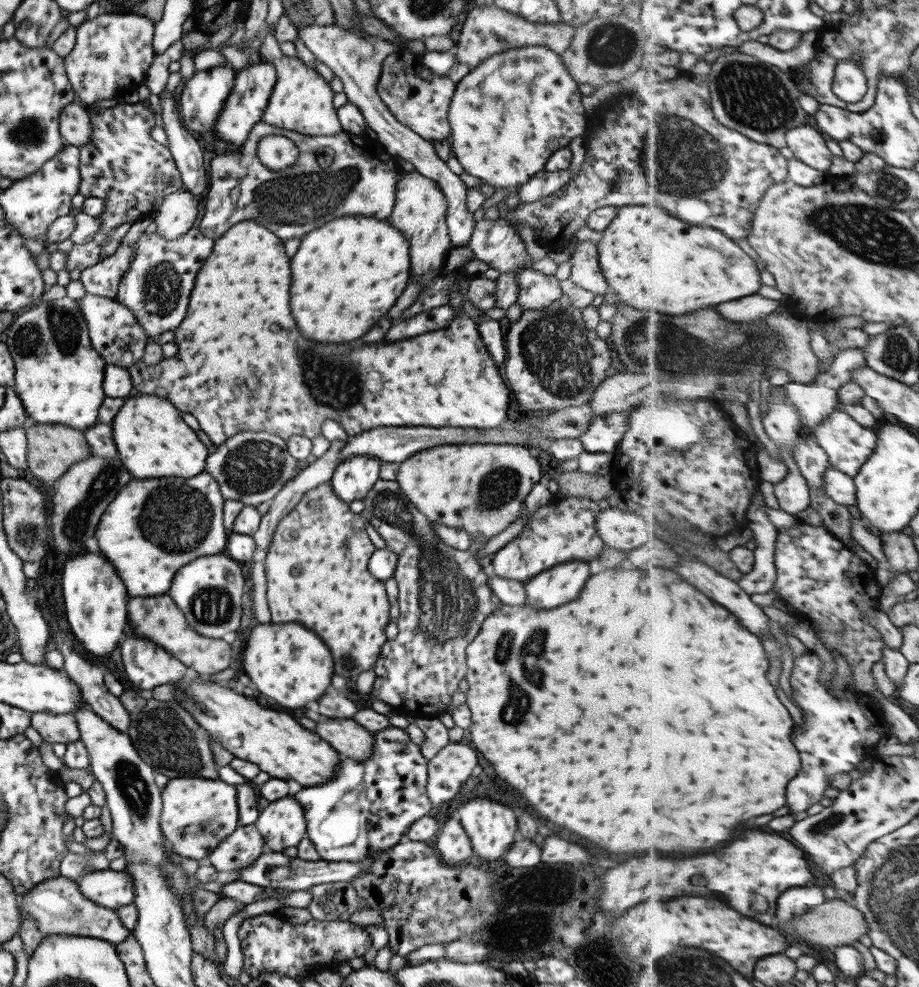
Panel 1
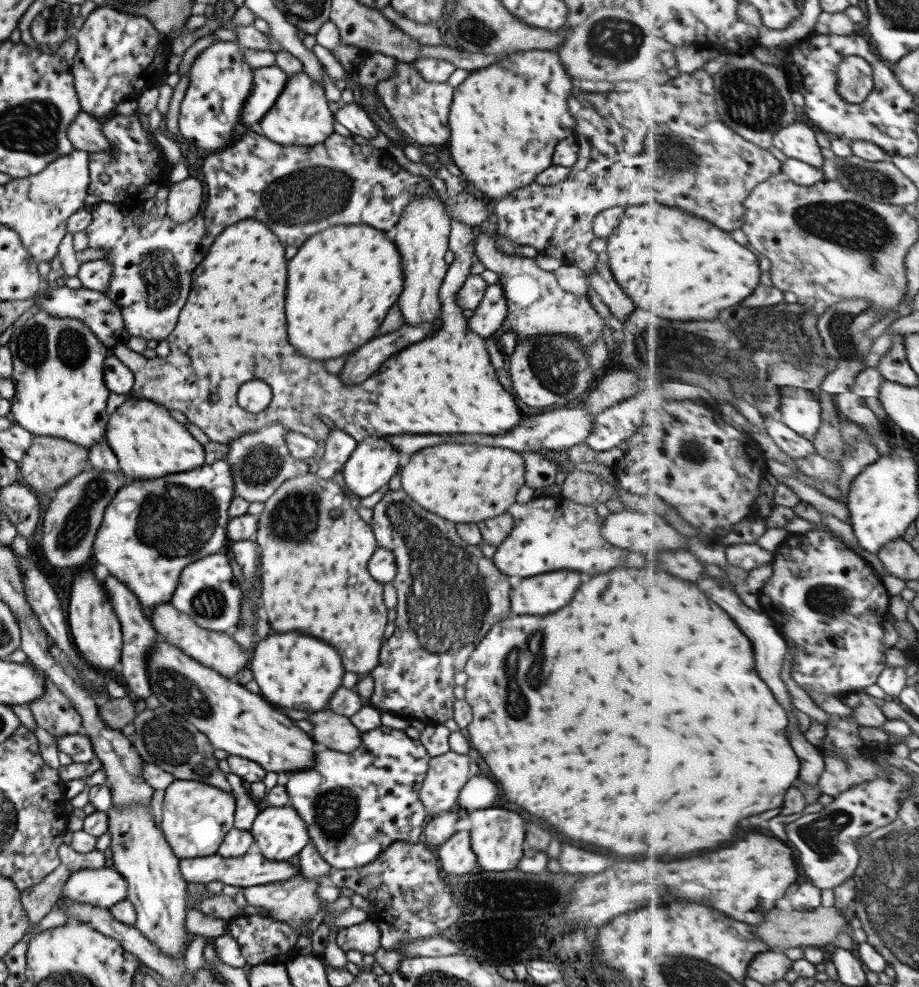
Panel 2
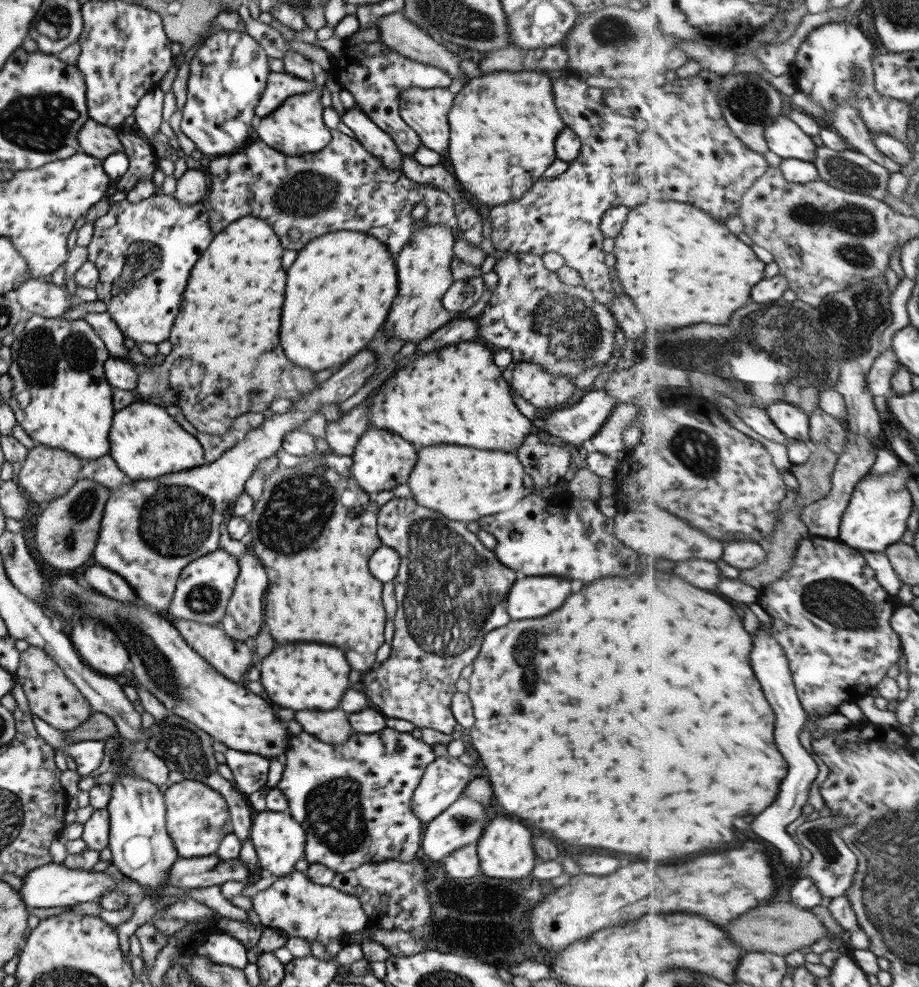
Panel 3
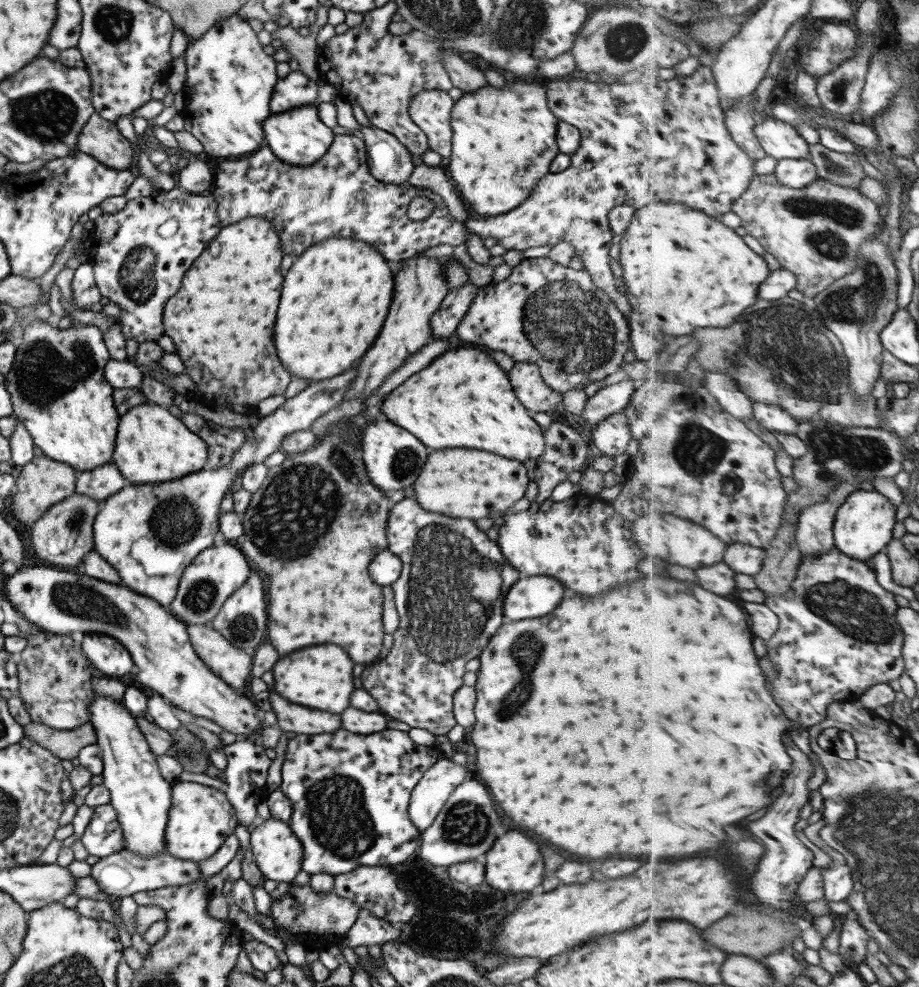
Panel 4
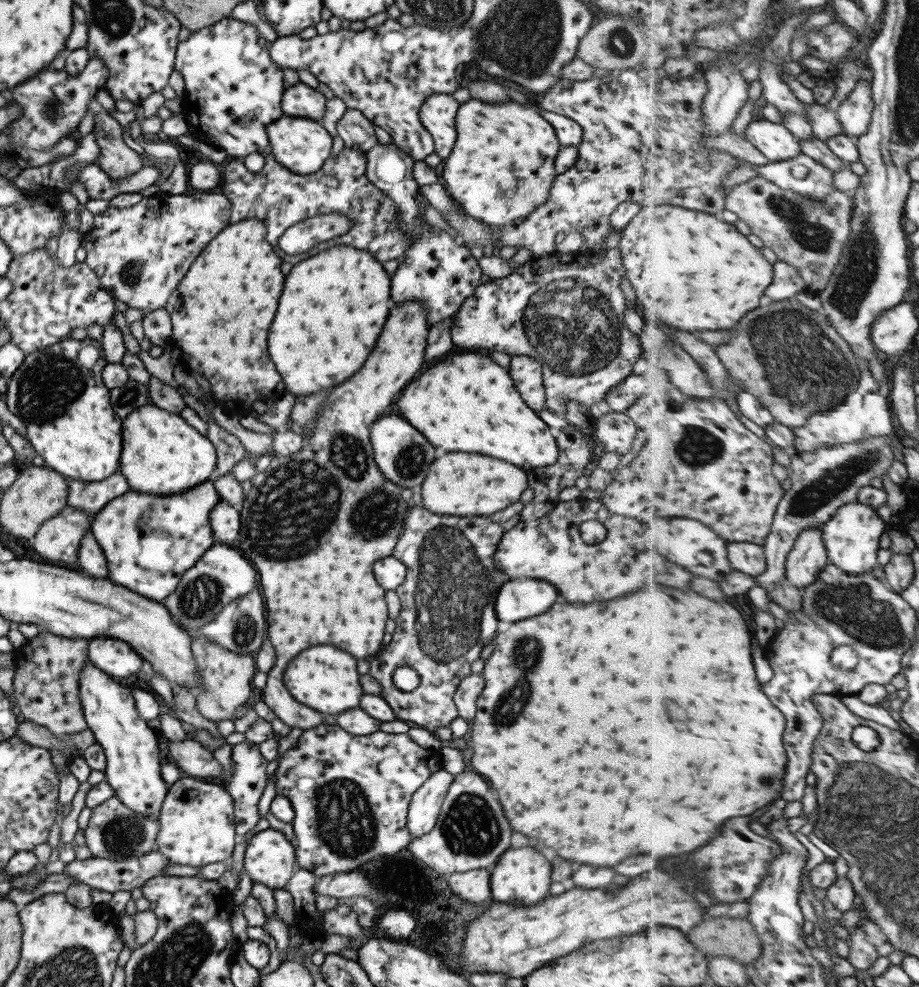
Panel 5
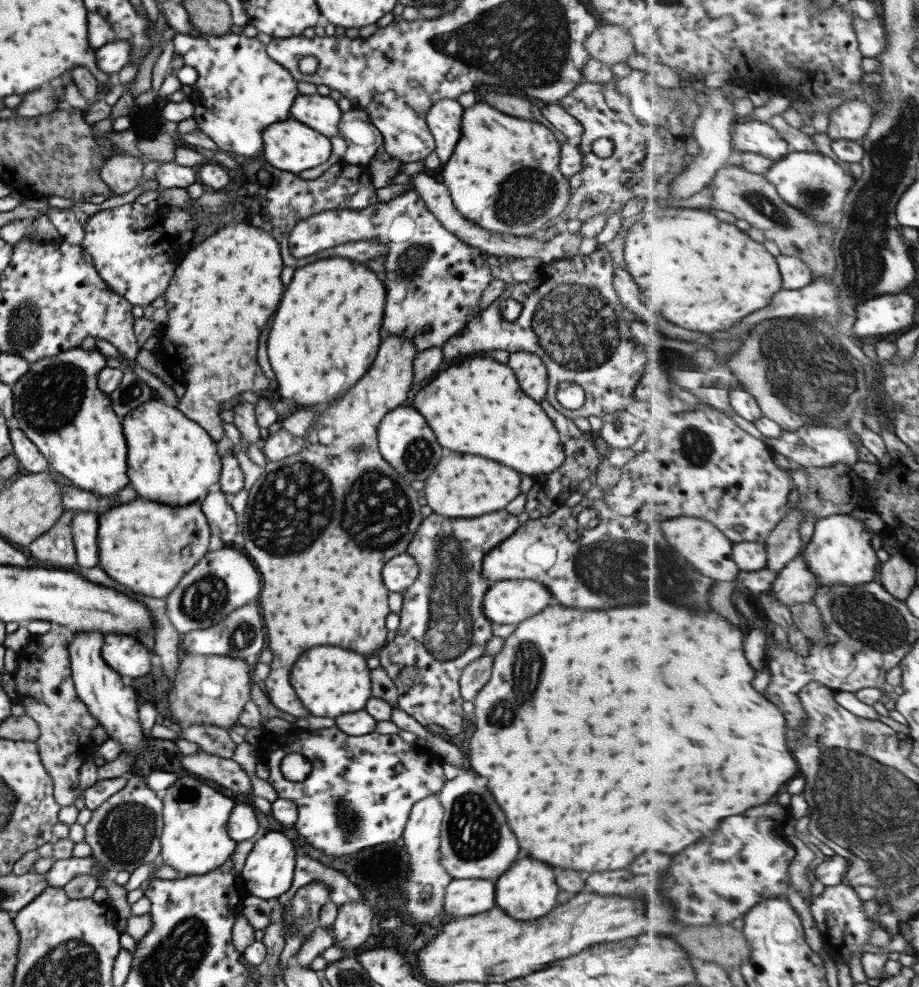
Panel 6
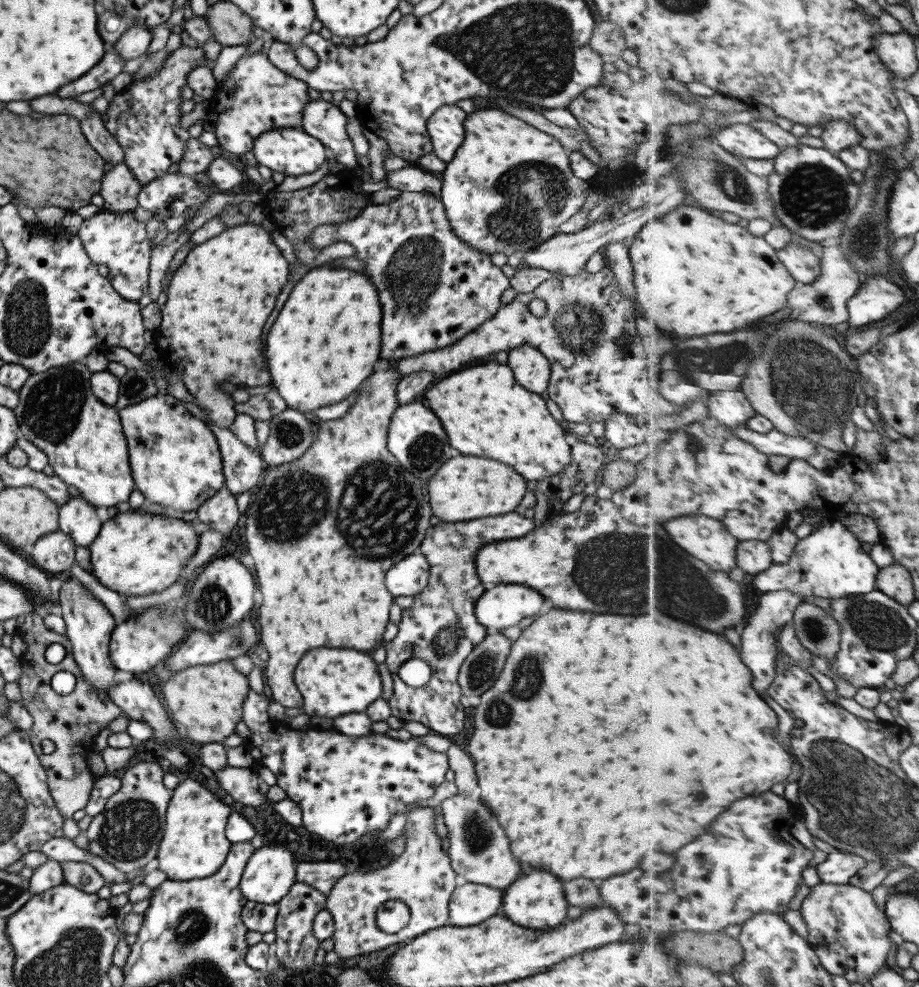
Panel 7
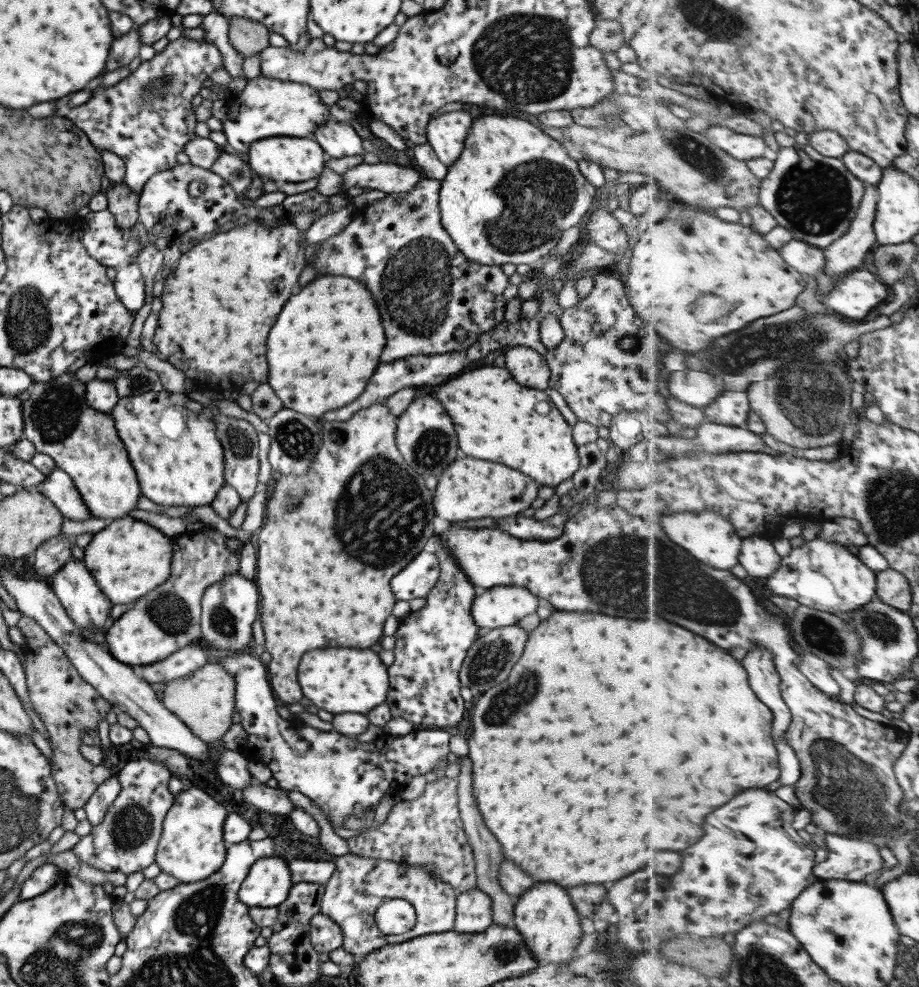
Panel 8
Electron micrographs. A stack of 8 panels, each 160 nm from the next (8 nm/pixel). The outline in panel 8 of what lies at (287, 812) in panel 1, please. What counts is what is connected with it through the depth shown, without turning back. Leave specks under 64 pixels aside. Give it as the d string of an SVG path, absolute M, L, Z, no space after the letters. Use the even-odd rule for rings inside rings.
M279 857L257 858L239 885L239 902L248 907L276 907L286 899L292 882L287 863Z

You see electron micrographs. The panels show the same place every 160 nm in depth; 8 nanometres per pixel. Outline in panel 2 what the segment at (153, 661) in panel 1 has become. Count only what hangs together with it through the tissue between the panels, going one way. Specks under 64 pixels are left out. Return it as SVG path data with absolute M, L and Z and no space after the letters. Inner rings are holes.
M109 575L102 580L101 588L110 598L114 613L120 622L122 634L122 647L119 664L122 666L121 672L125 680L126 688L135 699L145 699L150 695L150 684L146 673L146 654L152 648L158 634L152 629L151 621L147 617L147 608L143 608L135 595L123 586L115 577Z

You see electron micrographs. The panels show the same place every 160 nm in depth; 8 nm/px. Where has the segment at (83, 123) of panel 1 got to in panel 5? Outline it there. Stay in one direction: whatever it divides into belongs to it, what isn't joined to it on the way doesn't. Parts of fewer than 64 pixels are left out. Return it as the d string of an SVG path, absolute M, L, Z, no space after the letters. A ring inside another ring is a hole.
M95 114L92 133L99 148L98 166L114 181L130 177L146 163L141 155L123 143L121 132L119 123L110 114Z

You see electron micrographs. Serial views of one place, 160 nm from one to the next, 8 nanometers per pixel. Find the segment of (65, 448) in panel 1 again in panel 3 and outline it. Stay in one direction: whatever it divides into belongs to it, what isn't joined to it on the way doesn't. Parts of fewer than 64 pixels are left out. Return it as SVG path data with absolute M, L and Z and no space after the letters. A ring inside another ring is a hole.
M35 444L21 464L16 466L15 482L25 496L29 496L33 502L47 502L51 499L63 496L70 489L70 486L75 484L79 478L81 467L83 463L65 452L65 450L55 450L43 444Z

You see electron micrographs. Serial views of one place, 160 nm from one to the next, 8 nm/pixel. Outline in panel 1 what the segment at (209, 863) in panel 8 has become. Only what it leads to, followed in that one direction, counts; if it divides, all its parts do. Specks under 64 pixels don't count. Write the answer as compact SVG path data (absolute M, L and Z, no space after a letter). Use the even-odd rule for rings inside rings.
M172 778L161 791L160 832L179 857L203 863L212 850L237 829L235 787L220 779Z

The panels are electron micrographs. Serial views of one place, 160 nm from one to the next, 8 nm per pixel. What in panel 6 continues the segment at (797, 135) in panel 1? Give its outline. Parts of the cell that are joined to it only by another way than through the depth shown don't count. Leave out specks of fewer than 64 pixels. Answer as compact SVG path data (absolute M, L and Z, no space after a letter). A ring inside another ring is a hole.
M750 121L739 123L732 131L733 148L739 153L754 152L776 162L791 151L787 139L771 124Z

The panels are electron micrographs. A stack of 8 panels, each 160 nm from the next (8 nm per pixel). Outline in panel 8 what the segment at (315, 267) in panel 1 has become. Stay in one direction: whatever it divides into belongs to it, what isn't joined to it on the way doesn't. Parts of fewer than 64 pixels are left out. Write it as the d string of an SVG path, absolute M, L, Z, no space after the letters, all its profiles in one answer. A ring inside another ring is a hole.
M319 275L305 284L297 294L283 304L275 324L267 336L267 380L283 406L320 422L325 411L335 410L357 398L367 378L379 364L379 354L385 344L381 320L374 298L363 283L348 276Z

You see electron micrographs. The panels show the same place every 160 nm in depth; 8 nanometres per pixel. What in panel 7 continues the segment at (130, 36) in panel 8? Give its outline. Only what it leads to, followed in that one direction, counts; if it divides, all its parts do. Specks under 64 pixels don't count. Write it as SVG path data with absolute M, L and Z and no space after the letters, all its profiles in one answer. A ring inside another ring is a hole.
M106 44L101 60L73 82L69 82L69 84L61 86L59 90L55 90L55 96L60 99L74 99L82 92L100 88L121 72L125 61L114 51L112 45Z

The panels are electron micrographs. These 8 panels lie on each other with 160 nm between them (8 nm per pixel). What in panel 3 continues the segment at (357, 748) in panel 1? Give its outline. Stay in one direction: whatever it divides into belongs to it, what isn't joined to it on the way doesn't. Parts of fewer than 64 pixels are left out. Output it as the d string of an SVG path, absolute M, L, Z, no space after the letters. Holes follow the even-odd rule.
M301 710L295 712L293 718L295 722L301 724L303 732L315 736L325 744L343 744L354 733L341 710L327 710L327 712Z

